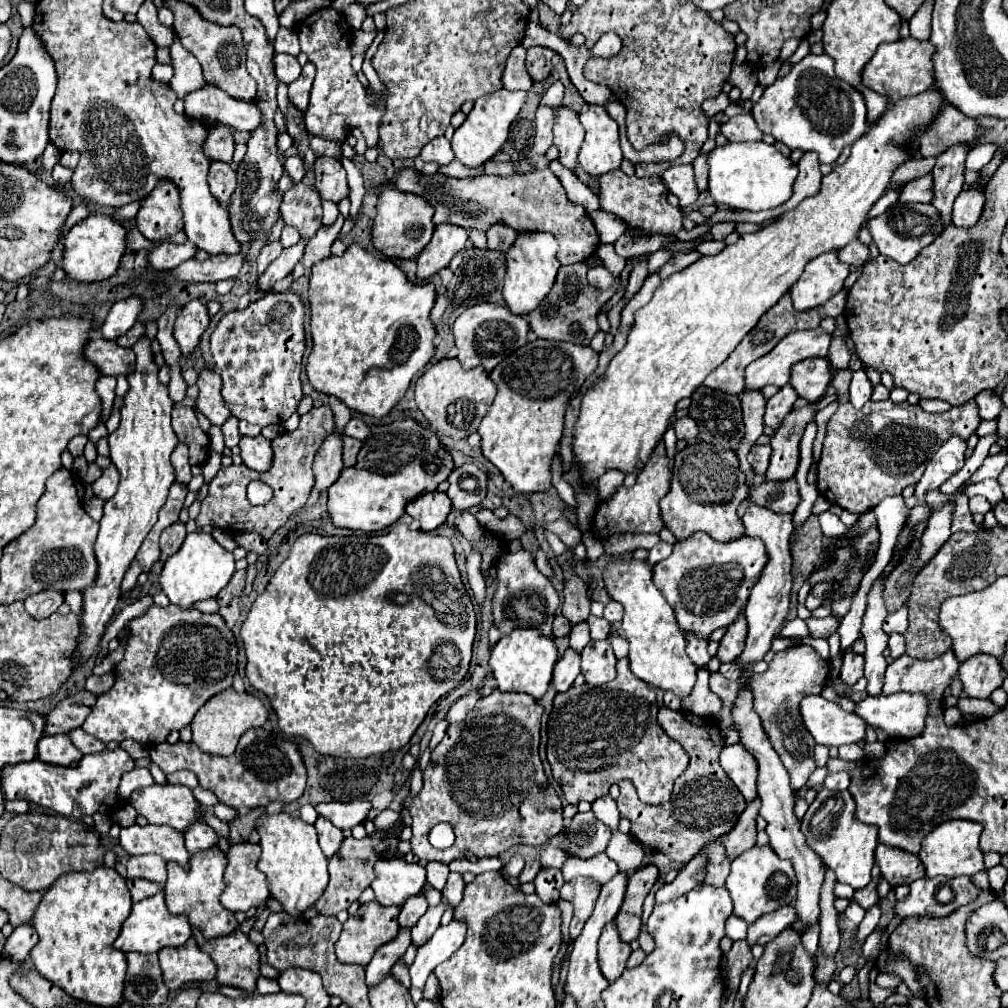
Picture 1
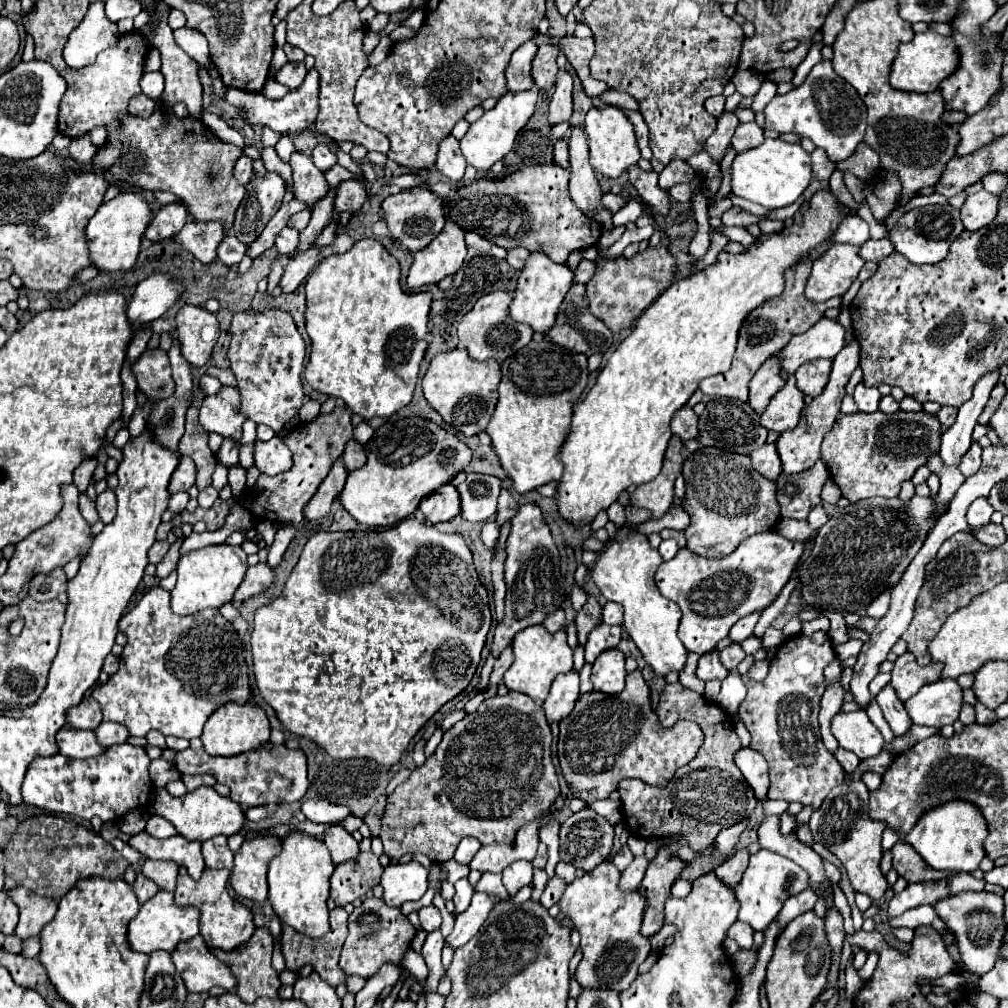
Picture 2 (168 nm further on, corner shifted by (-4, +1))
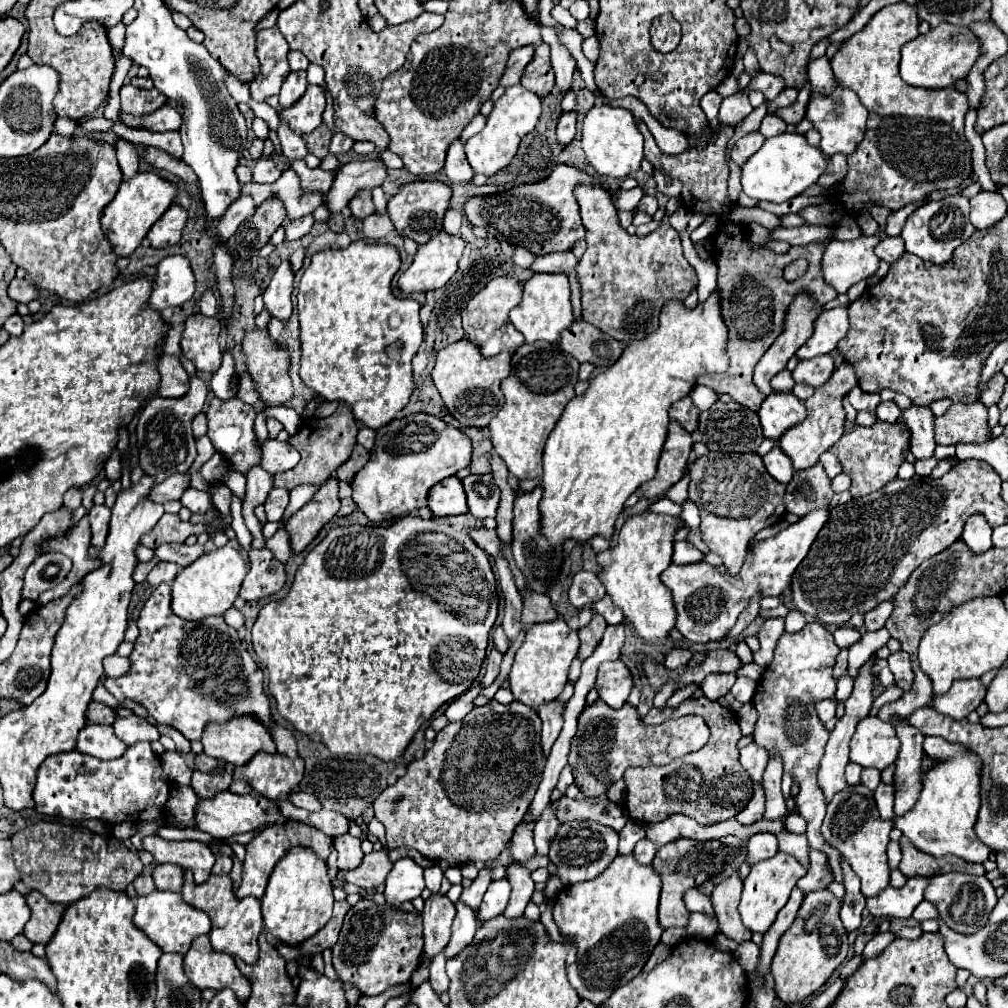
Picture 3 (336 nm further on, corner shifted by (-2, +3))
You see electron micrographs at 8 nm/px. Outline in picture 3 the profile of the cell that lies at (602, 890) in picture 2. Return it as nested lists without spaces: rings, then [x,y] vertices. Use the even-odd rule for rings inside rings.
[[[617,855],[599,879],[565,887],[553,907],[563,935],[575,937],[577,961],[567,967],[569,981],[581,999],[601,1005],[609,995],[641,973],[663,929],[657,923],[661,879],[651,865],[635,863],[633,855]]]

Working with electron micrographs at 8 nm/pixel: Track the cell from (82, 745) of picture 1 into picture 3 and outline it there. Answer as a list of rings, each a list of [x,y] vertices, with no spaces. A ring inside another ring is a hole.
[[[119,717],[113,723],[113,731],[125,745],[133,745],[137,741],[155,741],[155,739],[159,739],[157,727],[151,725],[149,721],[139,719],[139,717],[129,717],[129,719]]]

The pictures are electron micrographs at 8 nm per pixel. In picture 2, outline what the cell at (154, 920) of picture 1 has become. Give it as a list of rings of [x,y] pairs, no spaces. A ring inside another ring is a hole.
[[[159,891],[155,897],[151,897],[147,903],[141,905],[137,917],[131,919],[131,923],[129,923],[131,949],[143,951],[143,953],[153,953],[153,951],[165,949],[165,951],[173,953],[177,943],[199,935],[199,917],[201,917],[199,909],[179,907],[179,905],[175,905],[171,891]]]

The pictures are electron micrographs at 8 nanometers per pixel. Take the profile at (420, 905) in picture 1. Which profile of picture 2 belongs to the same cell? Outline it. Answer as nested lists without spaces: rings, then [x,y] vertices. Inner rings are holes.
[[[435,905],[421,907],[421,909],[419,909],[419,921],[421,921],[421,927],[423,927],[425,931],[429,931],[429,933],[435,931],[435,929],[439,929],[441,923],[443,923],[441,913],[439,913],[439,909],[437,909]]]

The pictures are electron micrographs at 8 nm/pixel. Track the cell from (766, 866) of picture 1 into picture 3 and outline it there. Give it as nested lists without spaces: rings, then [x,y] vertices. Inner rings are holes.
[[[777,851],[773,857],[751,865],[751,871],[745,877],[743,895],[741,895],[741,903],[739,903],[739,913],[741,913],[745,927],[749,931],[765,933],[771,927],[771,923],[775,921],[779,909],[787,903],[797,879],[803,877],[805,873],[807,871],[797,863],[797,859],[793,855],[787,855],[783,851]]]

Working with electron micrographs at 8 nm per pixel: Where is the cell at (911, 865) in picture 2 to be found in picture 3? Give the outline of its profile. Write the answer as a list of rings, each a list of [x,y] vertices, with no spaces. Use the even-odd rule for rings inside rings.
[[[905,837],[899,839],[899,845],[901,845],[901,853],[903,853],[899,871],[901,871],[905,877],[915,877],[915,875],[933,877],[933,875],[943,875],[943,873],[949,873],[949,871],[971,873],[971,875],[985,875],[983,865],[967,863],[967,861],[955,859],[955,857],[949,859],[949,855],[947,855],[947,857],[941,857],[941,859],[935,859],[935,857],[931,857],[931,855],[925,855],[925,853],[917,851],[917,849],[909,843],[909,839],[905,839]]]

